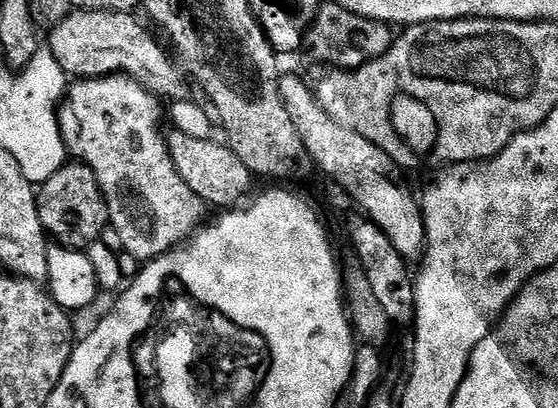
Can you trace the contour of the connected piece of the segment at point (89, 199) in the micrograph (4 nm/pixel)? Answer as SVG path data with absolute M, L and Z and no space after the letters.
M71 160L62 165L56 175L43 183L36 193L40 223L51 242L66 249L85 250L92 243L102 239L102 233L110 225L108 203L102 194L100 183L92 167L80 161Z

